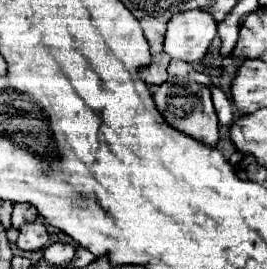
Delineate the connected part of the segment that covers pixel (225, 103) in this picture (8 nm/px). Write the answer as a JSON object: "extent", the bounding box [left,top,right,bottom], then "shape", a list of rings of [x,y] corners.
{"extent":[213,88,233,126],"shape":[[[213,88],[213,104],[219,116],[219,124],[221,126],[231,126],[233,124],[233,106],[231,100],[225,96],[225,92],[221,92],[219,88]]]}

